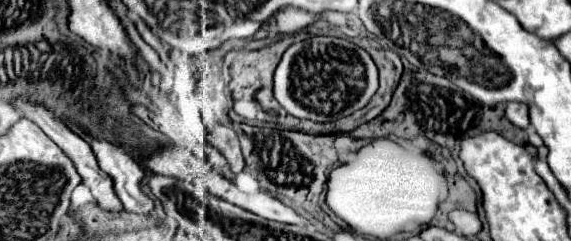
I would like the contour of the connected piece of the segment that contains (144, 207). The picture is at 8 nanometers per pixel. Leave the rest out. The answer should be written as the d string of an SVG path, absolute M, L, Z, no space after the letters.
M84 136L84 140L88 140L88 142L92 144L96 156L98 156L100 166L114 178L114 190L116 190L118 198L122 200L124 208L126 208L128 212L134 212L134 214L150 214L150 212L154 210L154 200L144 192L142 182L140 182L140 180L146 176L144 170L142 170L124 150L120 150L118 146L110 144L110 142L104 142L104 140L90 140L90 138L86 138L86 136Z

